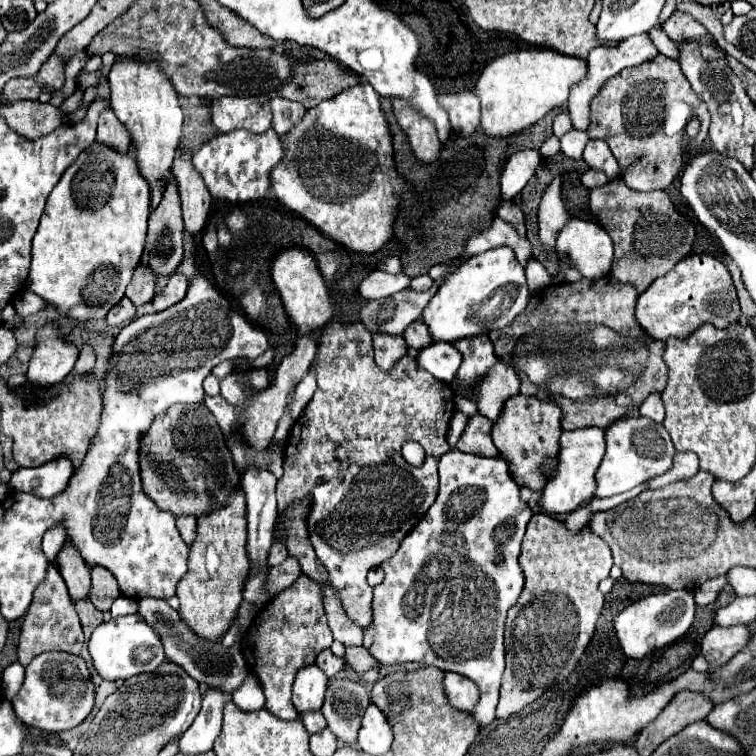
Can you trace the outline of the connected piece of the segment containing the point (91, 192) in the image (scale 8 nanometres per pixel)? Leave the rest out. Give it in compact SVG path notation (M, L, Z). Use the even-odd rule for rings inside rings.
M91 145L63 173L61 181L55 185L47 199L47 207L31 247L29 291L37 293L47 301L47 305L75 321L103 319L109 309L123 299L133 269L141 261L149 213L149 187L145 181L141 181L133 159L123 153L113 153L113 149L107 145Z

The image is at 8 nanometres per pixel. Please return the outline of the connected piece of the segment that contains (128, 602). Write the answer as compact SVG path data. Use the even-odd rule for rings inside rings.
M119 597L113 607L111 607L111 617L121 617L121 615L131 615L131 613L137 613L139 609L139 601L131 599L131 597Z

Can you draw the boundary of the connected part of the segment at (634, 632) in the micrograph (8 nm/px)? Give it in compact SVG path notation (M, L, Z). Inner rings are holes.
M681 589L681 591L655 593L635 601L613 619L613 625L615 625L615 633L623 653L629 659L643 659L653 649L661 649L661 647L669 647L677 643L689 631L689 627L693 625L693 619L695 619L693 591Z

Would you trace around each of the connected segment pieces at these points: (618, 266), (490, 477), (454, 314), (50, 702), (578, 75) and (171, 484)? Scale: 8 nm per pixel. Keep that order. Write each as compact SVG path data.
M617 177L591 191L589 207L615 245L611 275L633 285L637 293L643 293L657 277L669 273L683 259L683 255L691 251L695 241L693 223L679 215L665 191L633 191L625 185L625 181L621 181L621 177Z
M453 449L439 461L439 481L441 487L435 503L403 539L399 551L381 565L385 579L373 589L371 627L375 629L375 635L369 651L383 665L417 661L471 679L481 691L471 715L481 727L485 727L495 719L505 667L503 627L509 607L515 605L523 589L523 573L517 557L525 527L533 513L529 505L521 501L519 485L507 475L507 463L501 457L489 459Z
M495 247L465 261L429 301L423 313L425 325L435 341L453 343L457 337L473 337L489 329L509 325L529 303L531 293L525 279L525 269L519 265L511 247Z
M47 651L45 657L35 657L31 665L25 667L25 681L21 689L17 691L17 695L11 699L11 703L17 717L25 725L33 729L41 729L45 733L61 733L61 731L69 731L81 725L95 705L95 685L91 683L91 673L87 669L85 659L73 653L65 653L65 651Z
M523 49L491 61L475 85L475 95L481 99L481 127L489 137L509 137L519 133L549 111L567 103L569 91L587 75L587 61L581 57L561 55L553 49Z
M175 405L169 413L163 413L153 421L149 433L141 439L141 477L145 493L157 503L159 509L171 511L175 515L193 515L201 517L219 509L227 497L239 485L239 473L233 463L231 451L225 443L225 437L215 421L215 417L205 409L205 405Z

